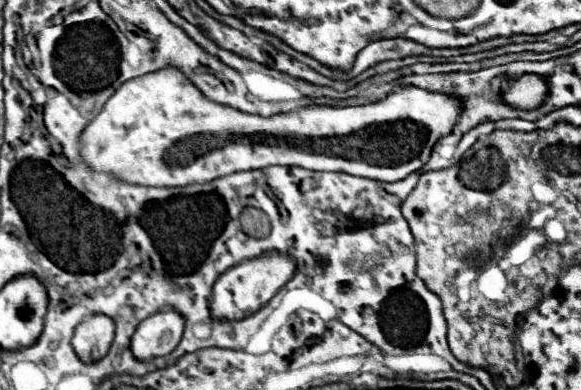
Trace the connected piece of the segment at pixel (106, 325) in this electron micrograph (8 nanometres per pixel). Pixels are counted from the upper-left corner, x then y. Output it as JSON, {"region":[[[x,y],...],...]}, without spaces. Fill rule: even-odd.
{"region":[[[97,314],[75,328],[71,346],[77,354],[77,358],[81,362],[89,364],[89,362],[101,360],[109,352],[113,336],[115,336],[113,320],[103,314]]]}

